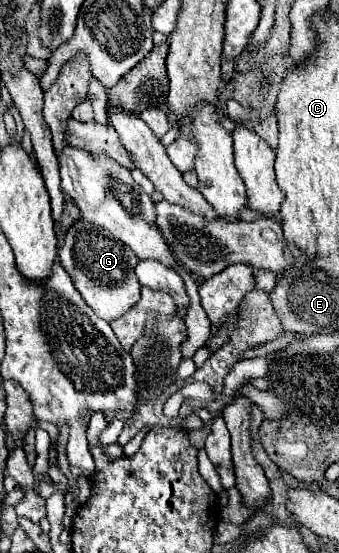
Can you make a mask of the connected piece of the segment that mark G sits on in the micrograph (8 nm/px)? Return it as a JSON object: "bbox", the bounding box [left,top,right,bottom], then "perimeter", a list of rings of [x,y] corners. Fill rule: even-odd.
{"bbox":[58,220,140,322],"perimeter":[[[86,220],[76,222],[64,234],[64,244],[58,256],[62,266],[74,280],[76,290],[82,294],[84,302],[98,314],[98,318],[112,322],[120,318],[120,314],[126,314],[140,300],[140,282],[134,274],[134,268],[138,264],[136,254],[120,240],[100,230],[100,226],[92,226]]]}

